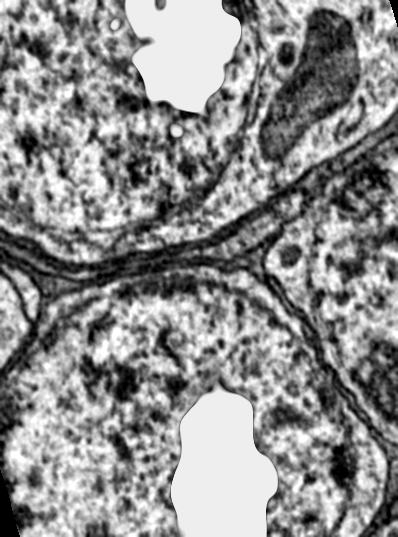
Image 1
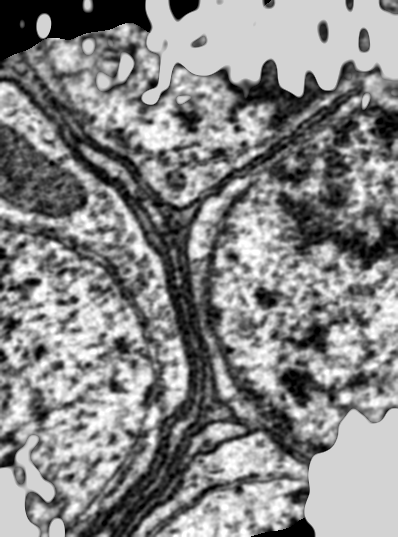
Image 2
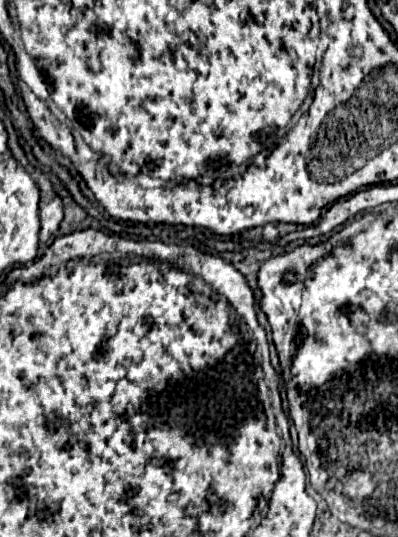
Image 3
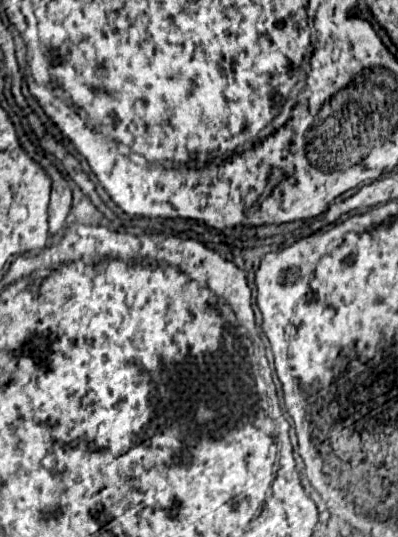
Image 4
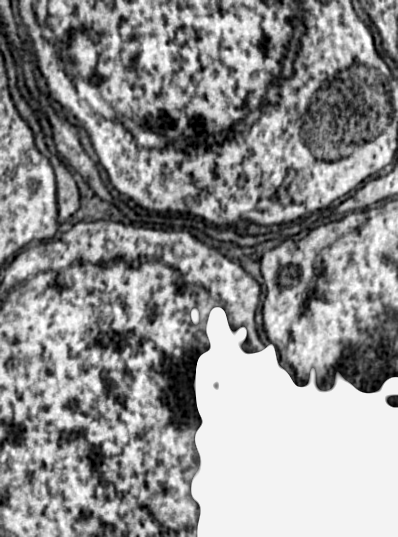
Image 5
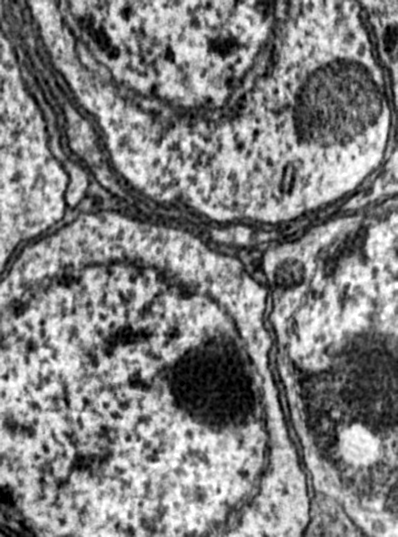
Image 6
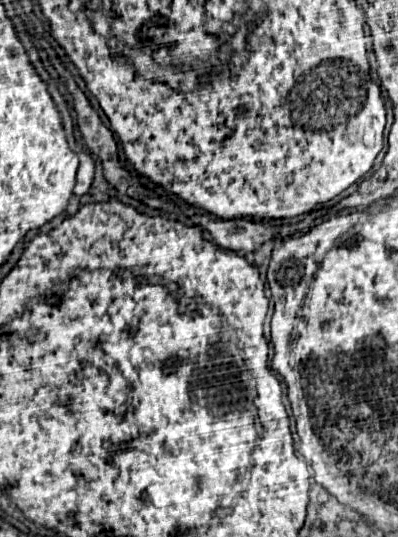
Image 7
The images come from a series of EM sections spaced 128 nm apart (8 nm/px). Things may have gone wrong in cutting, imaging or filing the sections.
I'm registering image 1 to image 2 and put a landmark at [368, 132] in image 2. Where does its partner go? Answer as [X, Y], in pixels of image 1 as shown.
[329, 443]

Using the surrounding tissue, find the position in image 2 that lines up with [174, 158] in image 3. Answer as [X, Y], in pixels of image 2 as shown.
[107, 334]

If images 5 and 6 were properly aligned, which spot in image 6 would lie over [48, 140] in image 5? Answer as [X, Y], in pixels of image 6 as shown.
[48, 140]

